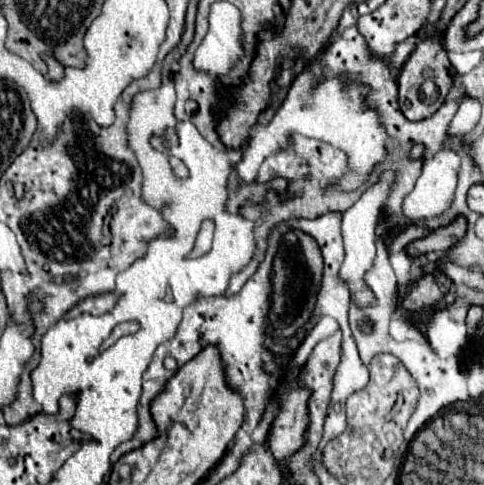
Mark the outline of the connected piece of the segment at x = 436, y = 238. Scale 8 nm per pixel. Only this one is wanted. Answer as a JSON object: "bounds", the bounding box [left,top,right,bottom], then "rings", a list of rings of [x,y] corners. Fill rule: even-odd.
{"bounds":[406,216,466,254],"rings":[[[458,216],[450,226],[446,228],[438,228],[434,232],[430,232],[428,236],[414,240],[406,246],[408,254],[432,254],[432,252],[444,252],[448,248],[452,248],[462,236],[466,234],[466,220],[462,216]]]}

